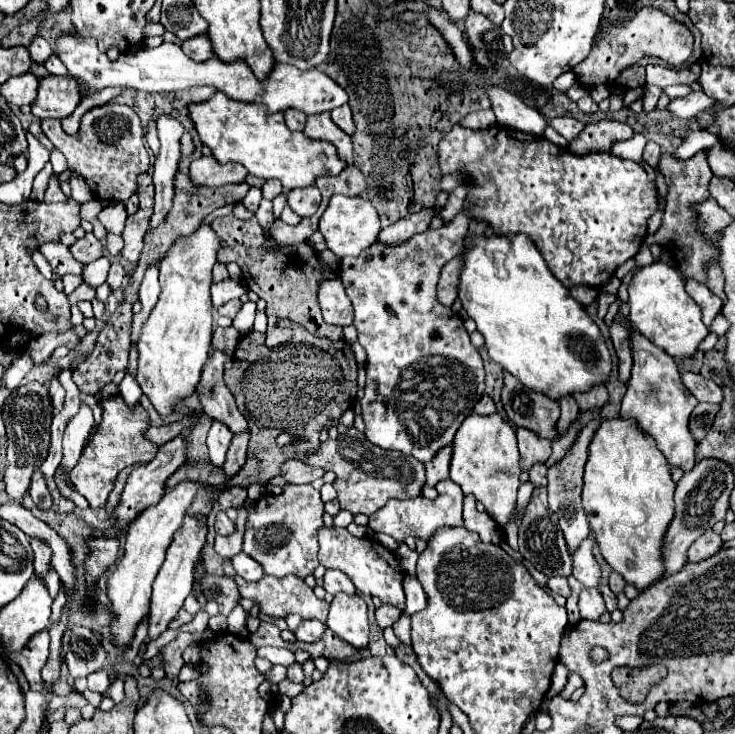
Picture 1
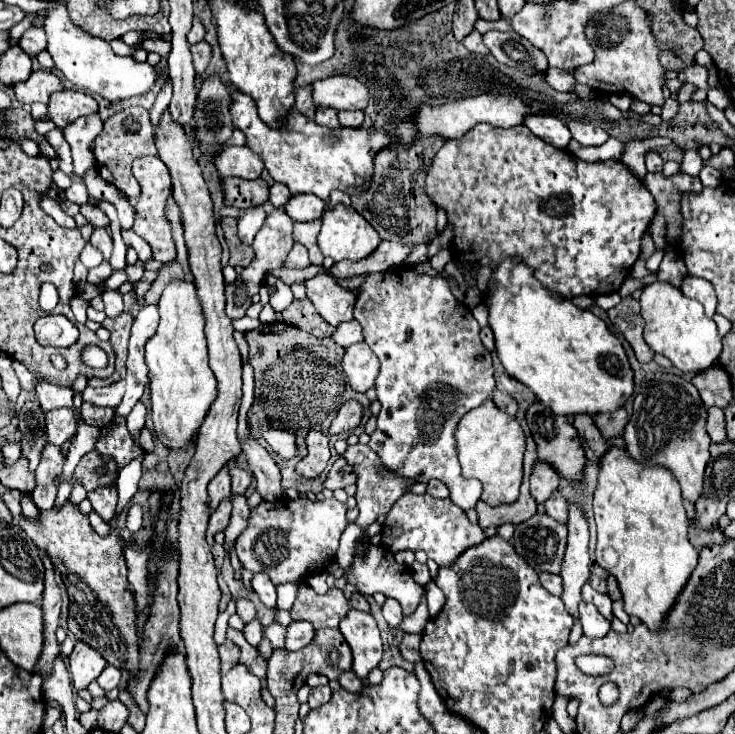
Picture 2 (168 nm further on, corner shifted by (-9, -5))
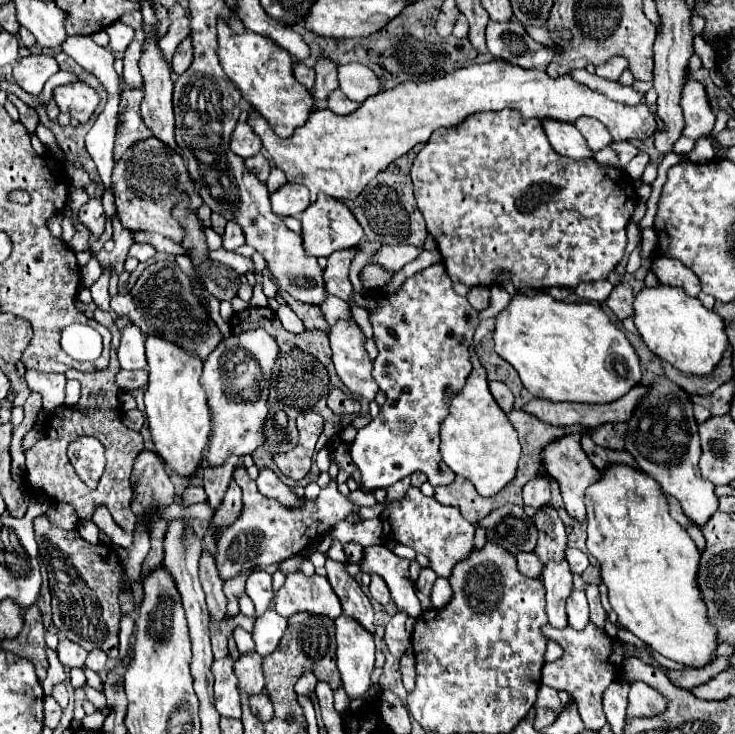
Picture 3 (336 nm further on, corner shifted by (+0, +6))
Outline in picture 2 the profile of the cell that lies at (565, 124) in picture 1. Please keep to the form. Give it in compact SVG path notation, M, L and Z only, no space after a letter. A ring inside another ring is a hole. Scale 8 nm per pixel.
M569 120L567 122L573 138L581 144L581 146L601 146L609 134L599 128L599 126L593 126L593 124L587 124L587 122L575 122L575 120Z

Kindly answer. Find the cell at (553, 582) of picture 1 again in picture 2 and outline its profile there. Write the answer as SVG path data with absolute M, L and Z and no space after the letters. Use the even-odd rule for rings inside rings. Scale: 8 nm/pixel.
M543 572L543 574L539 574L539 582L547 588L547 592L561 596L561 576L559 574Z

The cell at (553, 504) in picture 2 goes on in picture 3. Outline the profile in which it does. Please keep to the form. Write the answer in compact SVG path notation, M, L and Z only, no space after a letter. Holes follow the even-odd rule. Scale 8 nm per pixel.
M544 505L536 511L534 523L540 529L536 555L542 559L542 563L548 563L548 559L560 559L566 551L566 531L558 511L552 505Z

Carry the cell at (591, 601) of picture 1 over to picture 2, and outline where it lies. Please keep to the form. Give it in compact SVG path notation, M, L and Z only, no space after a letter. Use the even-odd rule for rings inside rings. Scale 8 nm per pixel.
M581 602L579 604L579 614L581 614L581 626L583 626L583 634L589 638L601 638L605 636L605 632L609 632L609 622L597 612L597 608L593 604Z

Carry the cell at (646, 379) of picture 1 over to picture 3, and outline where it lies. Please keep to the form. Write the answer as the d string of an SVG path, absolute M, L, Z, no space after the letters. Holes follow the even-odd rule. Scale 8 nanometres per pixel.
M666 375L654 377L654 381L648 385L648 393L640 399L640 405L636 405L632 417L628 419L624 447L644 473L660 481L660 487L666 495L672 495L680 501L688 519L698 527L702 527L718 509L714 485L702 479L698 467L700 435L694 419L694 403L690 395Z

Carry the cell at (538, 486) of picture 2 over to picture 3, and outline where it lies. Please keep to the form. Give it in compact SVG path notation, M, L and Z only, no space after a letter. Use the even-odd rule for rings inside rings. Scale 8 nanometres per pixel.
M536 475L536 479L524 485L524 503L536 509L550 503L550 483L546 475Z

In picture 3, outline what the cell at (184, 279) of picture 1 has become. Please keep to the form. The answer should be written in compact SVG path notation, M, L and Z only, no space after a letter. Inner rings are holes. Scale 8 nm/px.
M146 337L146 359L148 359L148 387L144 393L146 417L150 435L156 445L156 453L180 475L192 477L196 467L204 459L208 447L208 435L212 419L208 417L208 397L200 385L202 361L192 353L184 353L180 345L172 345L162 337Z

